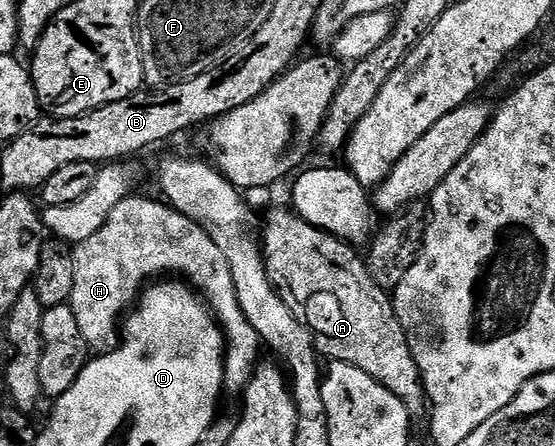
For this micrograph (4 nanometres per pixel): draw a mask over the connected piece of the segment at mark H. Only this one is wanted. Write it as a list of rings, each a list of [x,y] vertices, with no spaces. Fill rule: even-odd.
[[[131,197],[120,201],[120,205],[112,209],[108,221],[104,221],[104,225],[100,225],[100,229],[96,229],[96,233],[92,233],[88,241],[77,244],[73,248],[72,258],[74,284],[69,304],[72,313],[76,313],[76,325],[80,325],[80,333],[84,337],[87,348],[106,349],[115,342],[120,320],[137,304],[148,281],[157,280],[159,277],[181,277],[189,286],[200,292],[201,298],[210,308],[214,318],[218,320],[218,325],[226,337],[225,390],[245,392],[246,386],[254,376],[255,367],[259,366],[258,354],[264,351],[264,344],[256,329],[248,323],[244,309],[240,307],[240,301],[236,295],[236,281],[232,281],[232,269],[224,253],[220,253],[216,241],[212,241],[212,237],[208,237],[206,230],[196,221],[184,217],[184,213],[180,213],[165,201],[157,203],[154,199]]]

